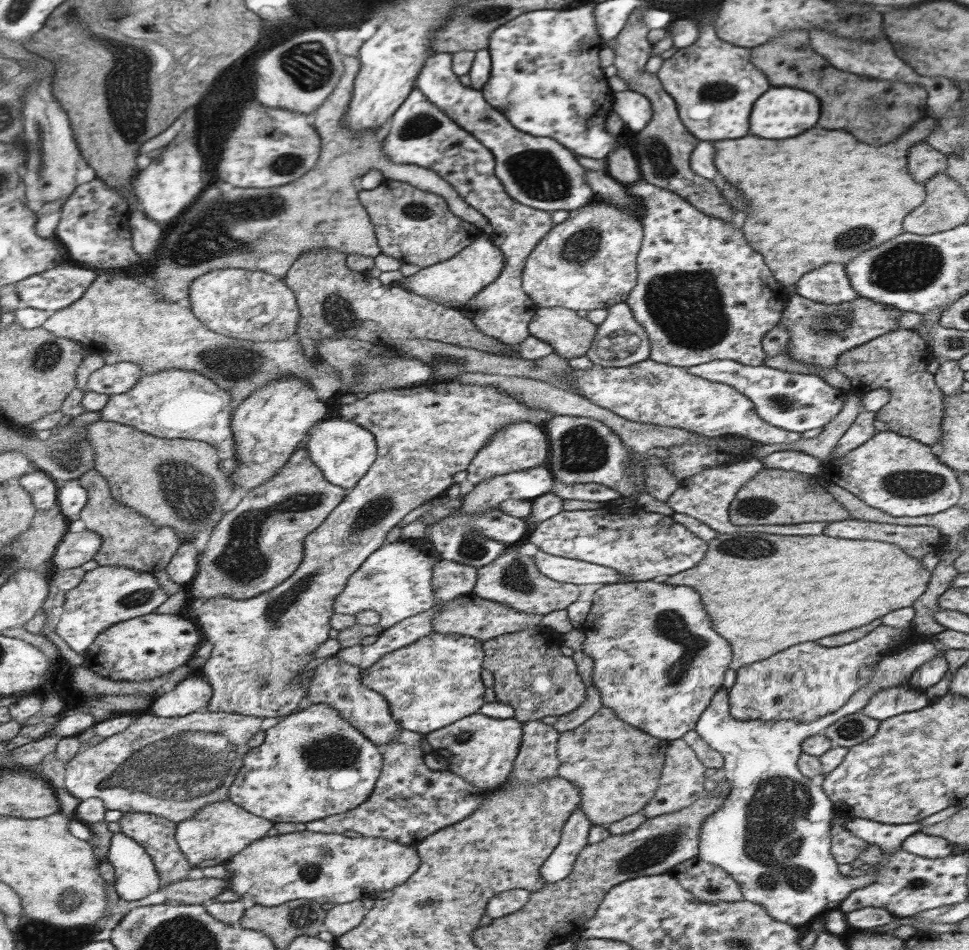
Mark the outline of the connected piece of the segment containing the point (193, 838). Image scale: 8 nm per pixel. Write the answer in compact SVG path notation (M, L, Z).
M230 798L208 804L193 818L178 824L176 838L181 850L195 867L206 869L226 864L252 842L273 833L274 823L248 812Z

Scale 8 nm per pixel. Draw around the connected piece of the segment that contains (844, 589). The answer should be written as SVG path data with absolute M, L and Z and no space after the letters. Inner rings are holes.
M749 526L750 531L745 532L741 527L737 527L731 534L716 533L716 536L709 541L709 548L706 550L703 558L703 566L695 566L695 570L687 570L687 574L675 574L669 576L665 580L667 584L675 584L675 586L691 586L695 590L699 590L699 594L703 594L703 606L707 606L707 614L711 614L711 622L715 622L715 631L719 630L719 634L723 634L723 638L727 638L731 642L731 646L735 646L735 662L731 663L731 670L741 668L743 665L762 661L765 658L771 657L775 652L781 652L793 644L801 644L801 642L809 642L809 640L819 640L823 636L829 634L837 634L837 632L845 632L851 628L859 628L869 624L875 618L881 618L891 610L897 608L907 608L912 606L919 596L921 596L930 582L930 572L925 570L921 565L920 560L914 559L908 555L902 547L895 544L887 544L887 542L851 542L845 538L827 538L819 532L819 536L781 536L779 534L769 534L766 528L756 529Z

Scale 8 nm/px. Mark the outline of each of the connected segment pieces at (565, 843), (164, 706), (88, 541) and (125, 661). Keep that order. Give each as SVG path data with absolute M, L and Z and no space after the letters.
M581 807L571 814L563 826L561 840L541 866L541 877L544 882L554 883L563 880L573 868L576 856L588 845L590 824L581 812Z
M197 672L171 692L157 697L151 706L152 714L161 718L175 718L207 710L214 698L214 688L203 678L202 672Z
M91 530L68 531L51 560L52 567L56 570L82 567L96 557L102 544L102 536Z
M148 614L104 630L84 656L87 666L113 681L142 682L173 672L193 660L205 636L196 620L178 614Z

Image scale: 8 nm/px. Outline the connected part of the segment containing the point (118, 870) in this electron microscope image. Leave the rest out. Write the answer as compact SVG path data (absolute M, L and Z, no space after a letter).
M114 833L107 860L114 867L114 885L120 898L141 900L163 887L154 859L130 835Z

